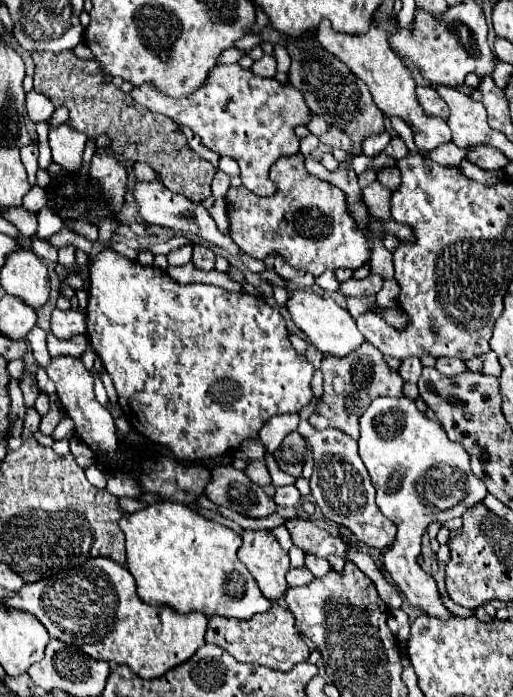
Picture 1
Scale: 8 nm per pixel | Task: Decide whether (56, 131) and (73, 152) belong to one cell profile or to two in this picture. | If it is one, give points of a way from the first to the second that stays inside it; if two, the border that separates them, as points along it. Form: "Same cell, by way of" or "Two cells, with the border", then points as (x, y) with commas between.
Same cell, by way of (68, 141)

